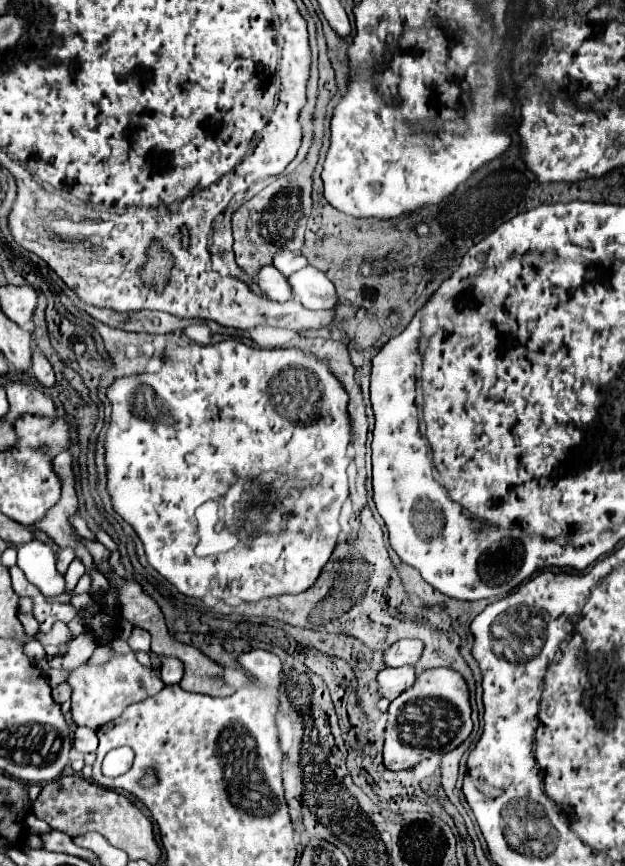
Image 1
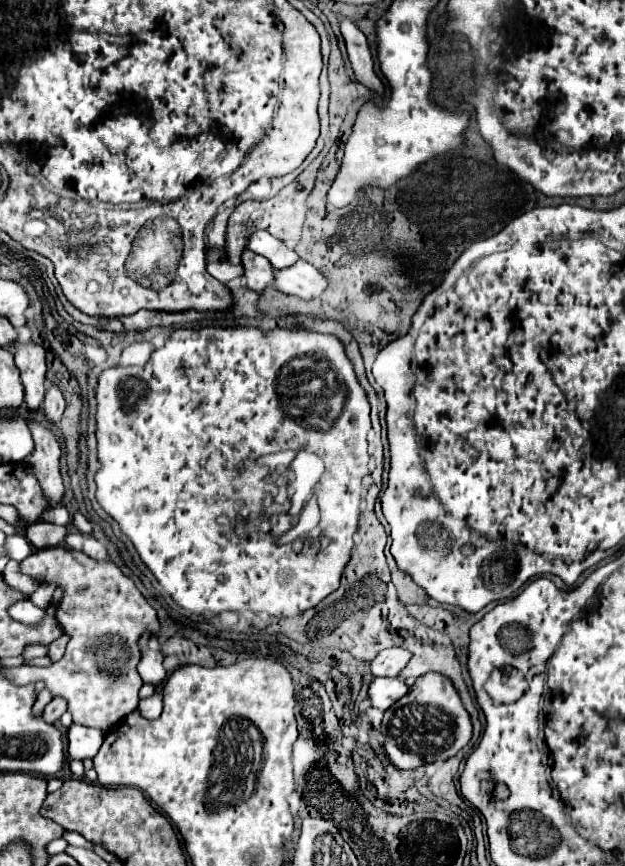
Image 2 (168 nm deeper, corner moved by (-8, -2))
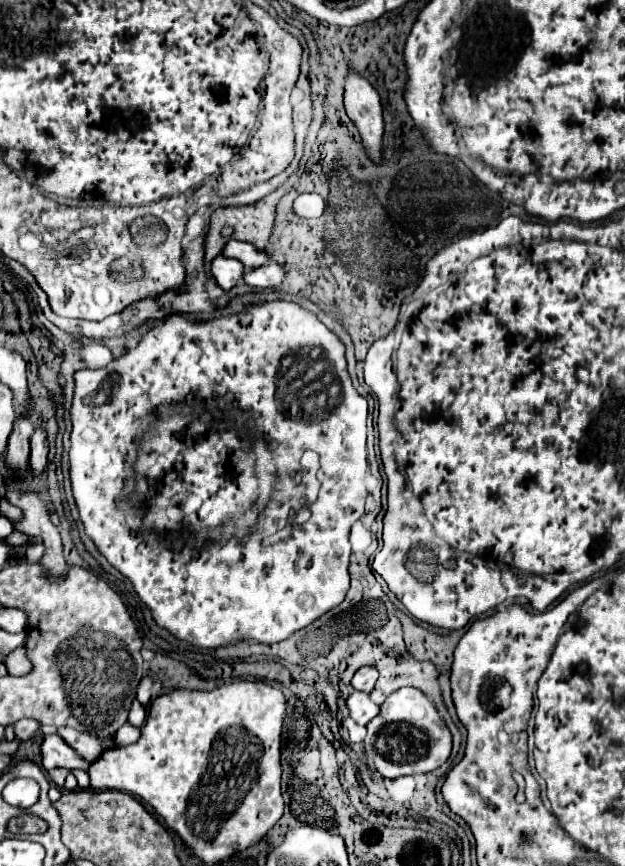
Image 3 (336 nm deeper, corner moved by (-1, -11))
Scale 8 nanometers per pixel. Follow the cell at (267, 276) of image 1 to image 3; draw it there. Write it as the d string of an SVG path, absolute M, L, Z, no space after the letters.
M216 256L210 264L210 274L222 290L230 290L244 274L244 266L238 260Z

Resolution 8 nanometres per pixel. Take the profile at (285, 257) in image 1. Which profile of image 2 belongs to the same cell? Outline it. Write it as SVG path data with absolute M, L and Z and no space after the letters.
M257 231L255 235L251 235L247 247L251 251L263 255L265 259L269 259L269 263L275 269L285 269L285 267L291 267L299 261L299 255L293 249L289 249L283 241L275 239L267 231Z

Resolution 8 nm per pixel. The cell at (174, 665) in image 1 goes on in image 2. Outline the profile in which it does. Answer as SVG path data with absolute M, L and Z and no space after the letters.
M157 689L155 695L141 699L139 701L139 711L147 719L157 719L163 711L163 689Z

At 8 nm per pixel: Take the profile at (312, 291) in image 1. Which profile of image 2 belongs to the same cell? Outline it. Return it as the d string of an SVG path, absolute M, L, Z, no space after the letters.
M299 259L295 267L277 271L275 287L287 295L295 295L303 301L311 301L323 295L323 291L327 289L327 279L313 265Z

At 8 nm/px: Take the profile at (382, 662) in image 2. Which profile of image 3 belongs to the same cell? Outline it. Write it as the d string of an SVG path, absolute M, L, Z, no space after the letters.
M362 666L362 668L352 676L350 686L352 686L354 690L360 690L360 692L372 692L376 680L378 680L376 668L372 668L372 666Z

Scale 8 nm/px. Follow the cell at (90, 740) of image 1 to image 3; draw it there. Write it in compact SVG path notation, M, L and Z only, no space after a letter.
M56 734L44 736L40 752L42 752L42 766L46 770L52 770L52 768L86 770L90 766L90 764L84 764L80 758L76 758L72 748L68 748L68 744L64 744L64 740L60 740L60 736L56 736Z

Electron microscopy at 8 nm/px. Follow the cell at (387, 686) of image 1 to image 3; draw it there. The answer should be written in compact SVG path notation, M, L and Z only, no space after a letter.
M352 692L346 700L346 706L348 706L350 718L360 726L366 726L372 720L372 716L378 714L378 704L374 704L370 700L370 694L366 692Z

